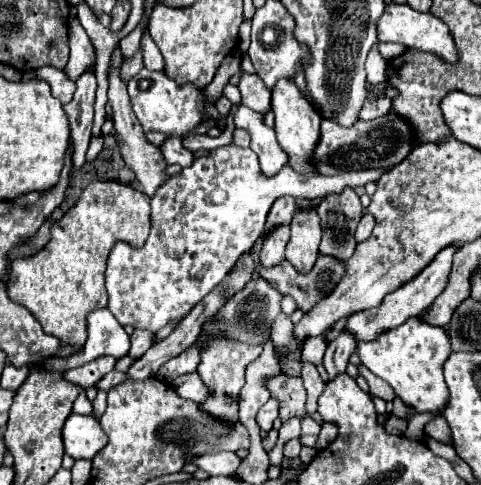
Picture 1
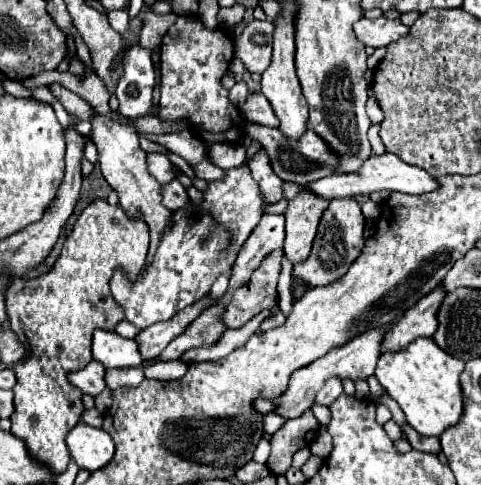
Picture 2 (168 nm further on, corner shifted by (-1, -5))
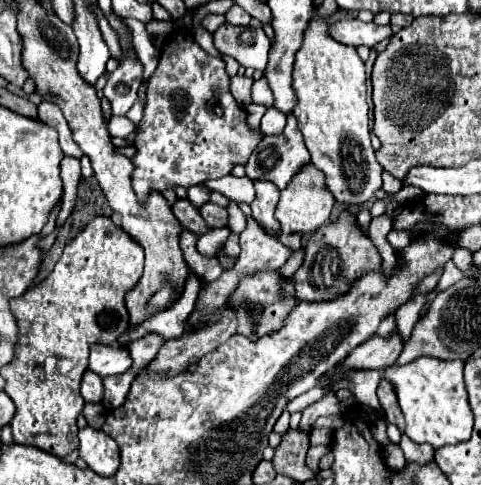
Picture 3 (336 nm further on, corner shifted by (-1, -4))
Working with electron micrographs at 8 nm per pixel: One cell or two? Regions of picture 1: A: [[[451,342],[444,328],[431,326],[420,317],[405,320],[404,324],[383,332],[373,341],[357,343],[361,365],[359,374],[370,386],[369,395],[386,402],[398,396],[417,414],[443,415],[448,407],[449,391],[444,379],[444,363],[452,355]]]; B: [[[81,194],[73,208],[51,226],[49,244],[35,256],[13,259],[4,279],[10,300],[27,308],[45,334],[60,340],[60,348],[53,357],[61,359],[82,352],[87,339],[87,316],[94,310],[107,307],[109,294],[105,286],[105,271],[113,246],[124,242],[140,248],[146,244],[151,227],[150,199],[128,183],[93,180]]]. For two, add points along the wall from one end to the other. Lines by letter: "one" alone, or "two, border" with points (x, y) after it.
A: two, border (361, 365), (365, 365), (381, 377), (393, 390), (395, 396)
B: one

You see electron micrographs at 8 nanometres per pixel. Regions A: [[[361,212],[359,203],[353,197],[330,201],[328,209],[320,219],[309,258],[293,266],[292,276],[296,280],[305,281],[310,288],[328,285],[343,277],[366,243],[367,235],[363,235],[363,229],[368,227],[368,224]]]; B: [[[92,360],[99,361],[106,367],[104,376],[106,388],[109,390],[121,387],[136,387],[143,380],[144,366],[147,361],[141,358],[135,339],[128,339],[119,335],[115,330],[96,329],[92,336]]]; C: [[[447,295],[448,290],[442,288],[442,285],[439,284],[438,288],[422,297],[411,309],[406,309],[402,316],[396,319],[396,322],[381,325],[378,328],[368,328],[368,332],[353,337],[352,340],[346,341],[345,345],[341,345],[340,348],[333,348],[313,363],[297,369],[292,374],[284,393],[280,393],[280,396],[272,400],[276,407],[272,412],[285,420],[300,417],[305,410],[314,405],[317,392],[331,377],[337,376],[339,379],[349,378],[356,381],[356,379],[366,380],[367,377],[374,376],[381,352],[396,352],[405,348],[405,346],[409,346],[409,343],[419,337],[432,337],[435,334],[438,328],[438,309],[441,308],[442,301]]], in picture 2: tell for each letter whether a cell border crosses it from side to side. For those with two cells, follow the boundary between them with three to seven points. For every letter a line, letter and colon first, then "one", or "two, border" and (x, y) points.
A: one
B: two, border (144, 361), (137, 366), (106, 368)
C: two, border (394, 322), (384, 334), (381, 346), (382, 351)

